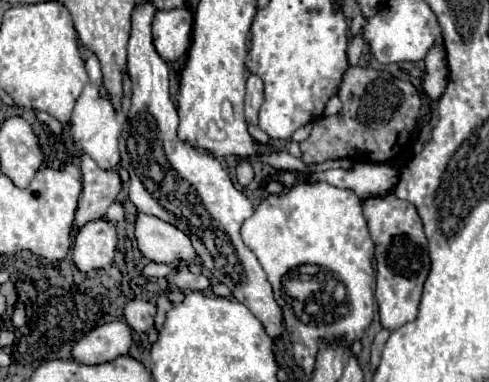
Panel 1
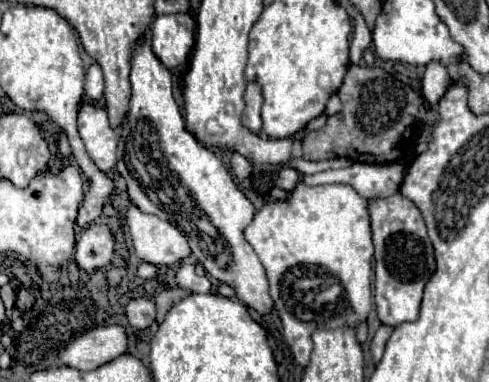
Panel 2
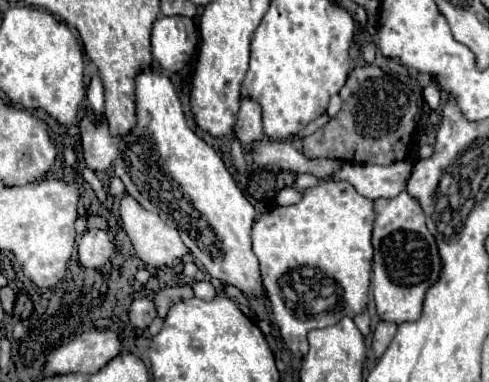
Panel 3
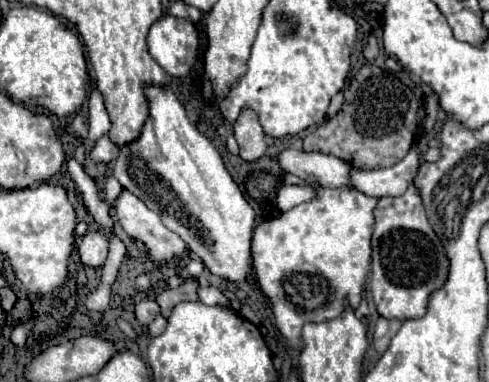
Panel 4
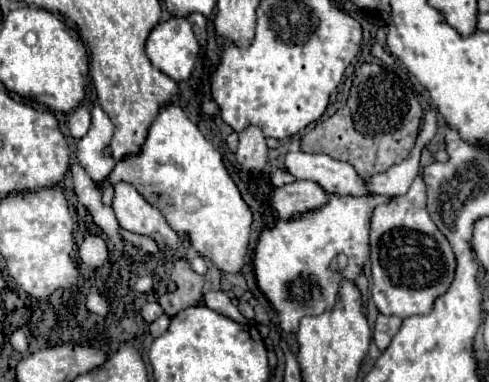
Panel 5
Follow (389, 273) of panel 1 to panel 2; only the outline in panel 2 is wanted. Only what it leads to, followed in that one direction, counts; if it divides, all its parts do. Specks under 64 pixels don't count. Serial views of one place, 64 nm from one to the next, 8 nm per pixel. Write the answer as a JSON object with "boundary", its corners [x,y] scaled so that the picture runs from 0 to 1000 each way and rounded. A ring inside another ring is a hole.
{"boundary":[[[806,508],[793,518],[757,524],[757,571],[761,571],[761,634],[769,649],[769,696],[765,696],[765,791],[769,817],[781,848],[818,853],[822,843],[855,838],[863,764],[871,738],[892,707],[888,649],[871,613],[867,571],[855,539]]]}

